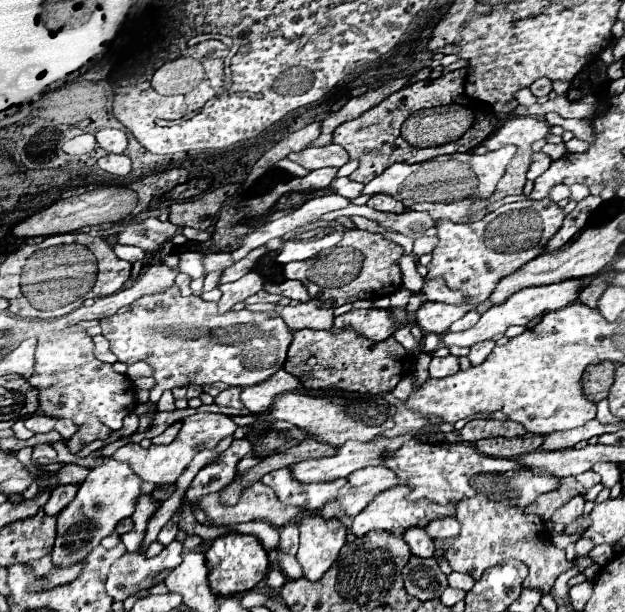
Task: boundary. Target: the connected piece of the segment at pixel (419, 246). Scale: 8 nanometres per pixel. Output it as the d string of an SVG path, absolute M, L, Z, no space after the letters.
M420 236L420 238L416 238L416 242L414 242L414 250L412 250L412 254L414 254L414 256L430 254L430 252L434 250L436 242L438 242L436 236Z

